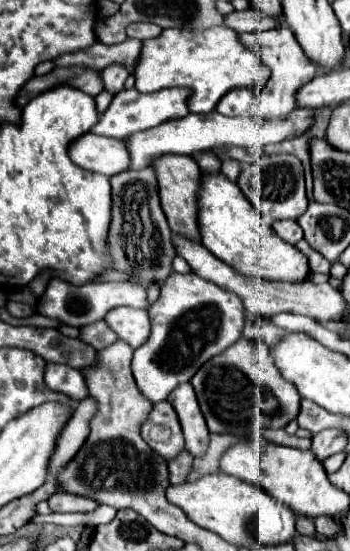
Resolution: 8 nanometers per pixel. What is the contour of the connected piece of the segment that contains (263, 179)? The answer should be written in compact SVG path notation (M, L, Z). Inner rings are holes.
M281 153L281 155L267 155L259 157L255 167L247 165L239 179L237 179L239 189L245 193L245 197L253 203L253 207L267 219L273 219L271 229L275 235L279 235L285 243L295 245L297 241L303 239L303 231L299 227L297 217L301 217L307 211L307 195L305 195L305 175L303 175L303 165L295 155ZM281 219L281 221L275 221Z

